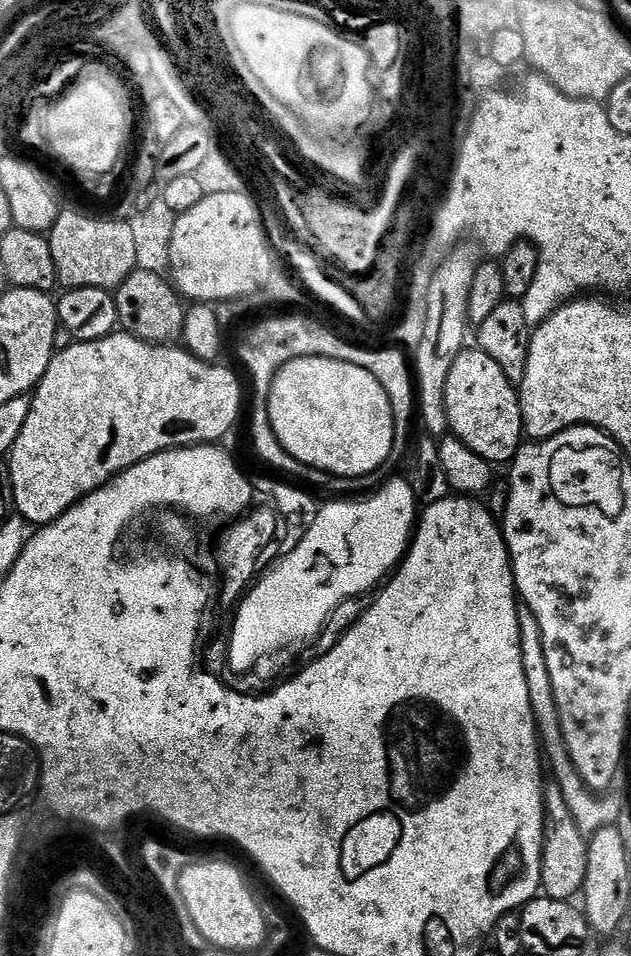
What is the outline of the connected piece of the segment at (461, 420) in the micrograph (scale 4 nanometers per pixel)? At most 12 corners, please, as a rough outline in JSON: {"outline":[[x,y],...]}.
{"outline":[[478,346],[446,378],[451,435],[493,466],[525,435],[512,377]]}

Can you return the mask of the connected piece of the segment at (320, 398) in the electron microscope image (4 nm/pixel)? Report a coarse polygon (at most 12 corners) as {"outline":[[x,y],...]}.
{"outline":[[286,362],[268,417],[329,477],[393,459],[390,398],[362,366]]}

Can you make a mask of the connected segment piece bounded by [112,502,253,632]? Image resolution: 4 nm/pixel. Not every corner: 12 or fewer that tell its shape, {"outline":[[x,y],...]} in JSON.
{"outline":[[183,502],[132,512],[112,544],[116,568],[158,552],[208,592],[212,632],[232,630],[240,601],[226,602],[212,520]]}

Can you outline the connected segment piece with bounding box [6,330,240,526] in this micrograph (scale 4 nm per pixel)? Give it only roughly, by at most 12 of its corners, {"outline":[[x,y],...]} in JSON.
{"outline":[[120,330],[55,353],[6,463],[53,524],[216,444],[240,380]]}

